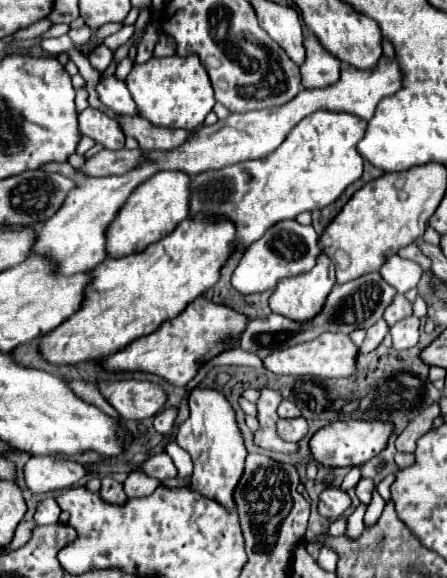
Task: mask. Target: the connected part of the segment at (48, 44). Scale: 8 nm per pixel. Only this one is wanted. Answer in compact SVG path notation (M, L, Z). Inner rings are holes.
M65 34L59 38L43 39L40 45L45 51L58 55L71 48L71 39Z

